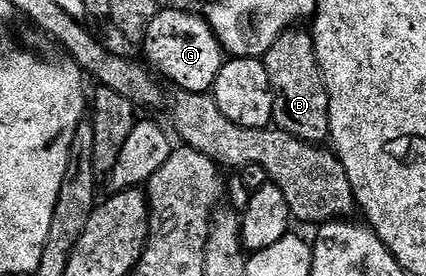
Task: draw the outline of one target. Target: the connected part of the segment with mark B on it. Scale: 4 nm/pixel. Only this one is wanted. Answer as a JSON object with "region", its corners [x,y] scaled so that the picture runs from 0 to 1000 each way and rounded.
{"region":[[[685,101],[671,109],[631,174],[631,188],[617,199],[613,221],[620,246],[631,261],[636,315],[646,337],[646,373],[641,377],[641,442],[653,467],[678,478],[690,500],[704,500],[709,514],[732,522],[758,522],[777,496],[772,464],[772,333],[768,297],[758,283],[758,264],[749,243],[749,221],[739,199],[739,141],[728,120],[721,123],[711,101]]]}

